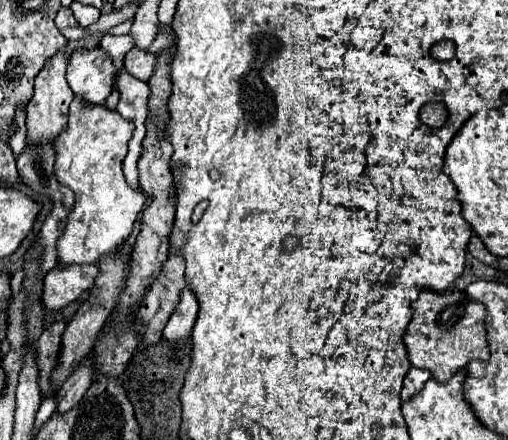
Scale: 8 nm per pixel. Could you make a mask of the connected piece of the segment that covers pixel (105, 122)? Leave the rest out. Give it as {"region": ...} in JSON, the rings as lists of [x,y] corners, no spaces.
{"region":[[[72,100],[66,130],[54,140],[54,176],[74,192],[74,206],[62,236],[56,240],[58,266],[98,264],[102,256],[116,254],[130,236],[138,212],[146,202],[146,194],[132,190],[122,174],[122,160],[128,152],[132,132],[134,124],[118,112]]]}

